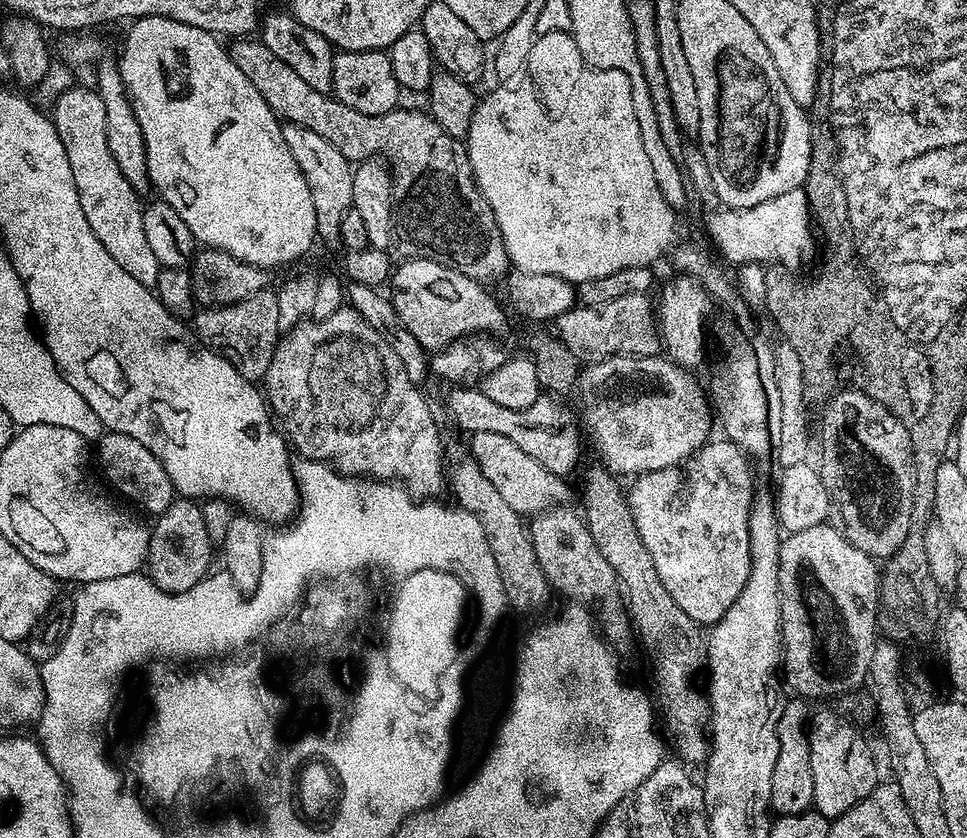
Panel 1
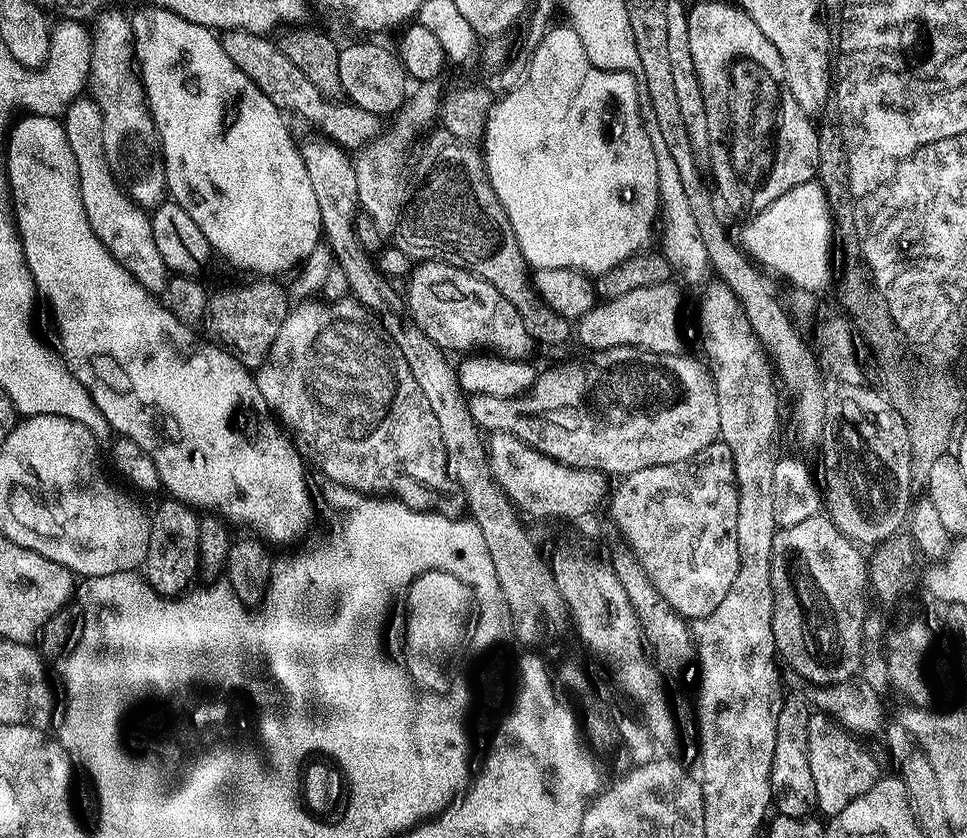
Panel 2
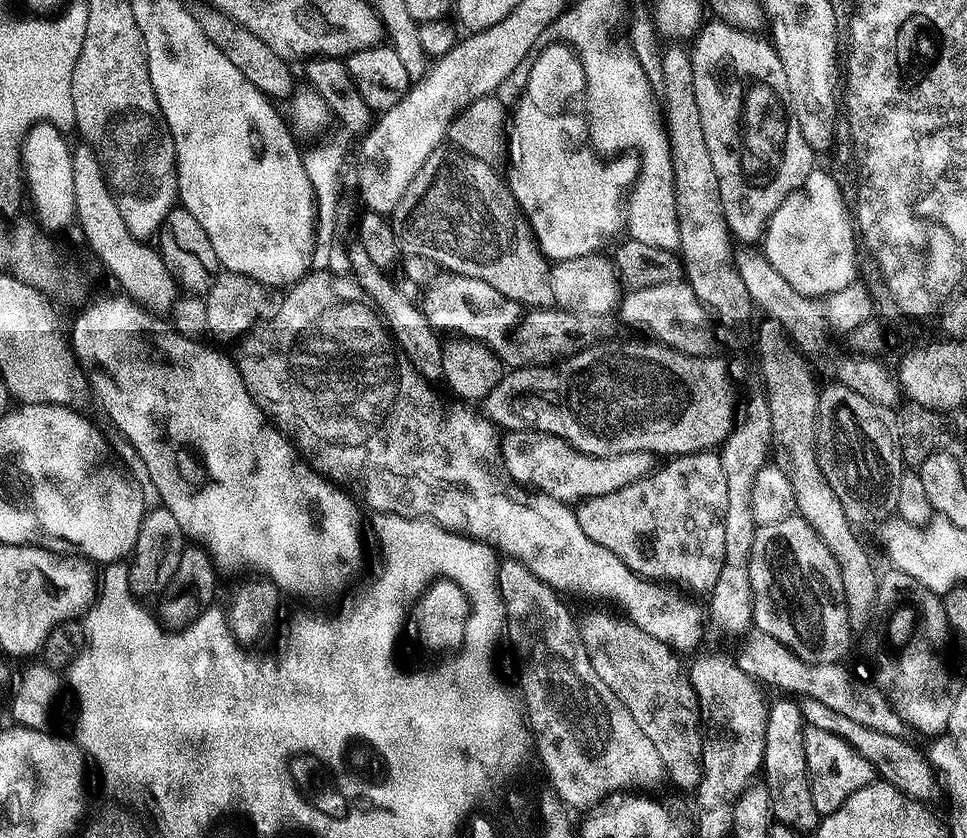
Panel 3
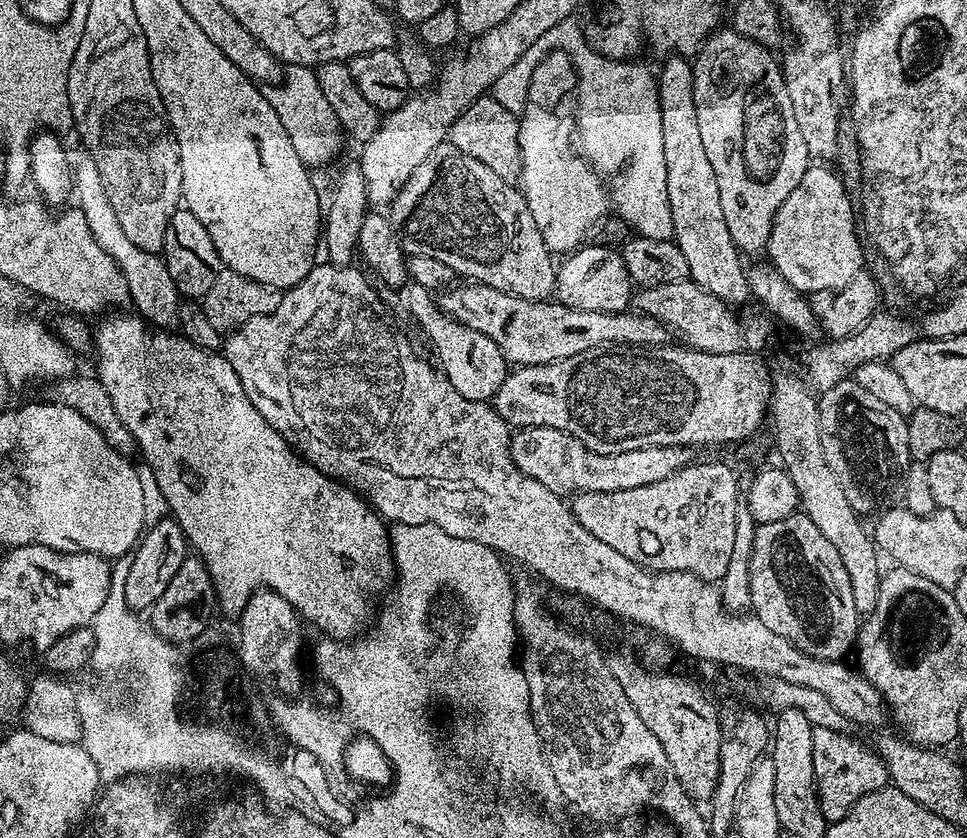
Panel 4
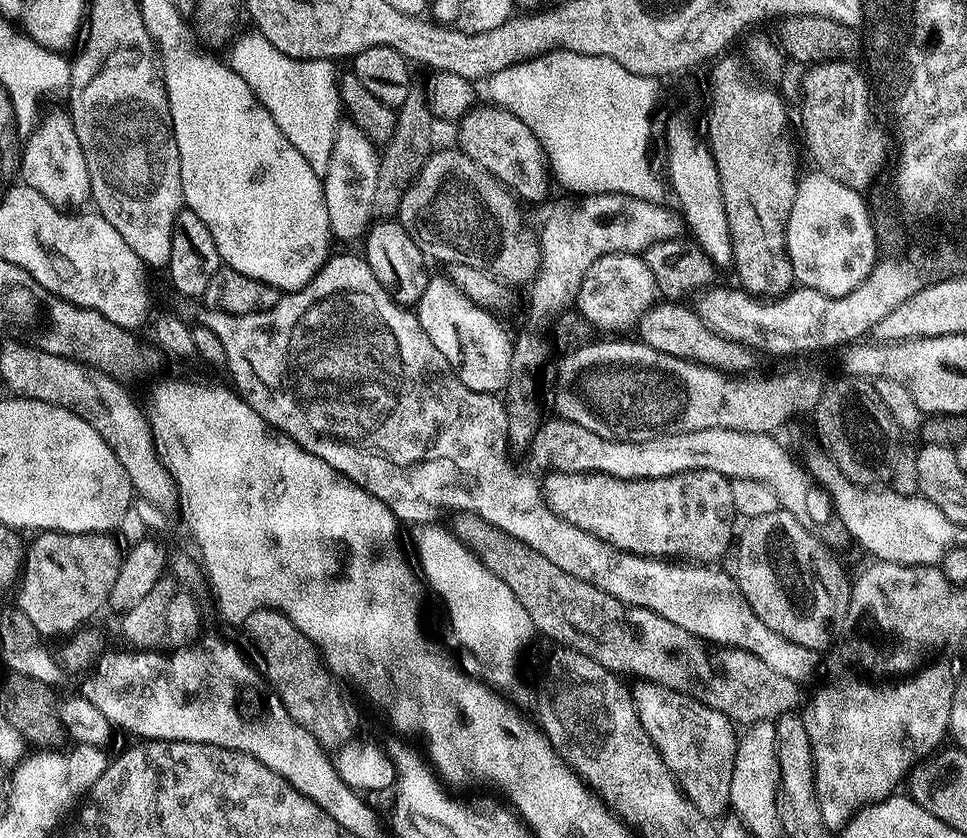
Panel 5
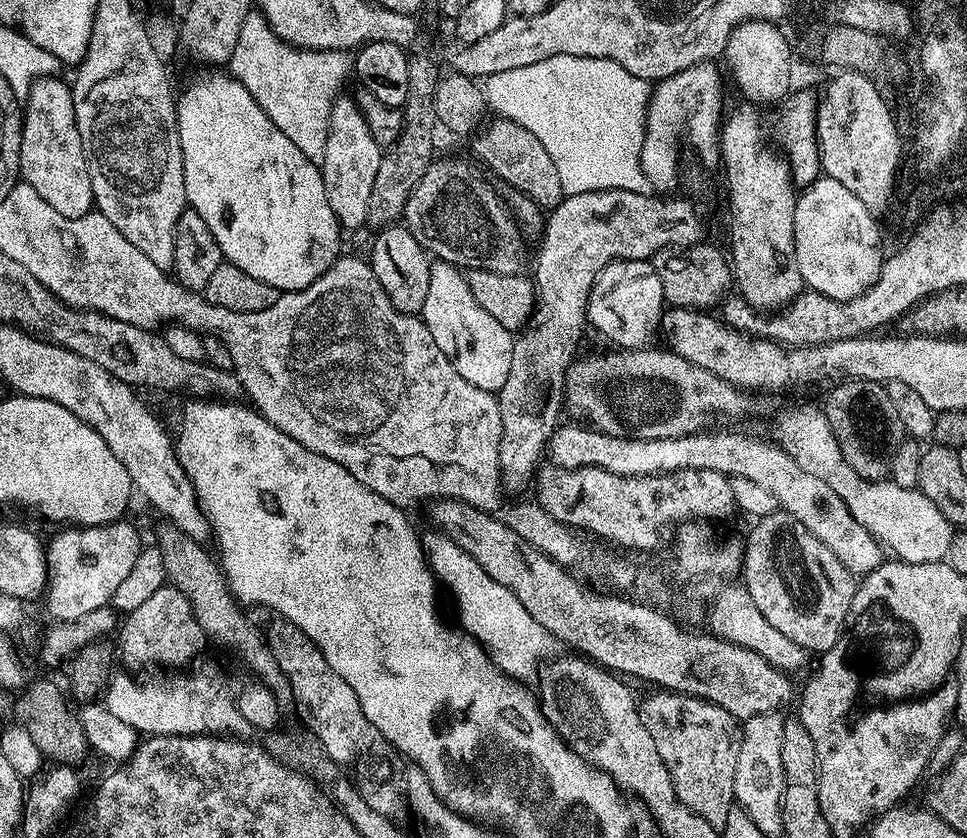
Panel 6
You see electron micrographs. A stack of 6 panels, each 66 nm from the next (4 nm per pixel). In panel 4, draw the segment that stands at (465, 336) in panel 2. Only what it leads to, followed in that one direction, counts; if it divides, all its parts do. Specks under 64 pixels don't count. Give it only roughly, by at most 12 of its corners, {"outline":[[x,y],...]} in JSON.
{"outline":[[475,282],[439,307],[512,366],[609,346],[658,348],[668,327],[634,310],[574,310]]}

